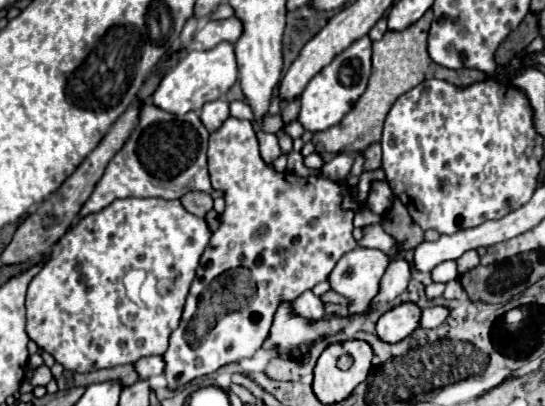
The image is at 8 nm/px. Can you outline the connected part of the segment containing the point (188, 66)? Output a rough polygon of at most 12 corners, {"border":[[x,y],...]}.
{"border":[[232,43],[190,51],[152,103],[172,115],[220,99],[238,77]]}

